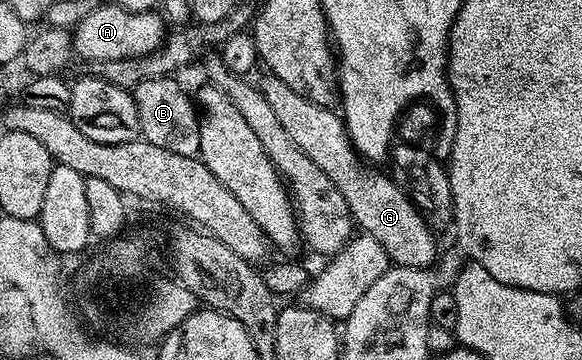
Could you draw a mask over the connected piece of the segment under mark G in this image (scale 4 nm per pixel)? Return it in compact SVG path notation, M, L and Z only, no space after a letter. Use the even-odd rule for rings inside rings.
M269 74L263 77L263 80L257 81L257 85L269 108L284 125L284 131L292 137L292 142L296 142L296 146L304 150L304 154L308 154L308 158L312 158L312 162L316 162L316 166L320 166L320 170L332 178L332 182L336 182L340 194L344 194L348 202L355 225L384 246L391 265L400 268L431 267L438 256L435 229L428 226L426 217L406 197L406 191L399 188L387 173L385 176L374 169L377 167L363 163L350 135L346 133L341 115L334 108L325 108L296 94L296 90L280 82L280 78Z

